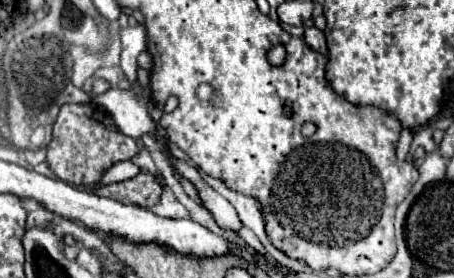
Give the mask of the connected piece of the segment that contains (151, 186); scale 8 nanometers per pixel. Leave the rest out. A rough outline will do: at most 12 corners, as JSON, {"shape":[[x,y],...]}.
{"shape":[[151,174],[95,186],[121,204],[153,206],[161,188]]}

